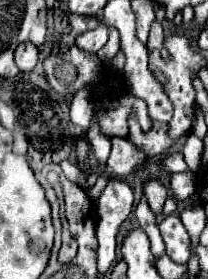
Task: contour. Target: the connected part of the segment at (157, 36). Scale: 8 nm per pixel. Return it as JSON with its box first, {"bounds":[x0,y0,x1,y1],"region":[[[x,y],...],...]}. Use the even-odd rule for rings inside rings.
{"bounds":[147,22,163,50],"region":[[[153,22],[151,24],[151,32],[149,32],[149,40],[147,40],[147,46],[149,50],[155,50],[155,48],[161,48],[163,50],[163,28],[159,22]]]}

